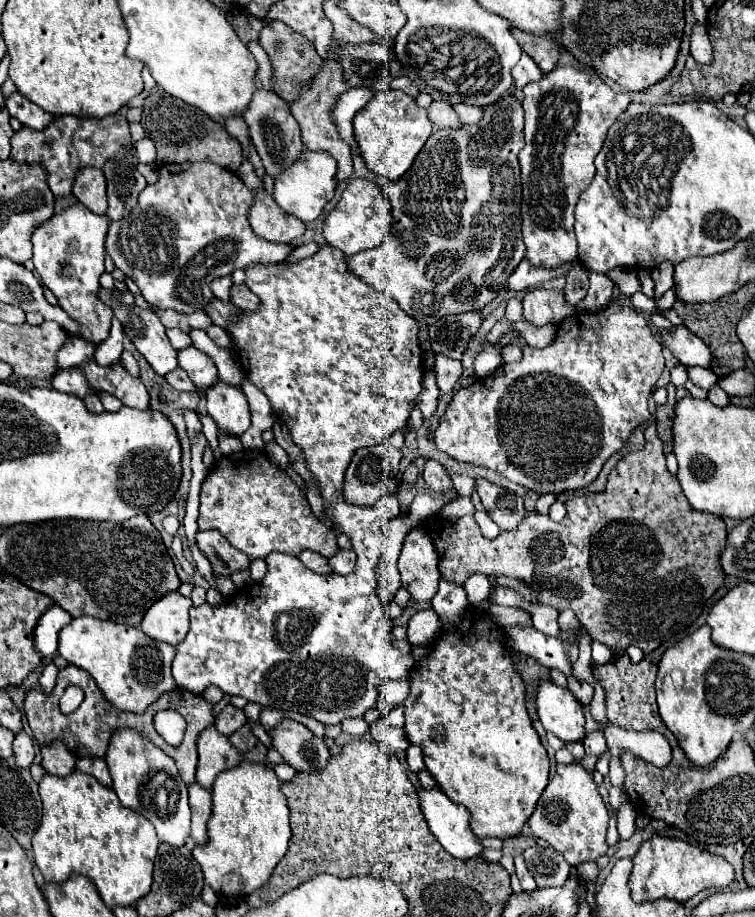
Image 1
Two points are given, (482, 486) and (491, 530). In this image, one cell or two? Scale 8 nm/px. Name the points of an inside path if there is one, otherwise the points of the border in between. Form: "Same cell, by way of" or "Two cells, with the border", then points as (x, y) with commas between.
Two cells, with the border (484, 510), (485, 512), (488, 512), (488, 515), (492, 518), (492, 521), (494, 521), (494, 523), (496, 523), (496, 525), (500, 527), (501, 531)

